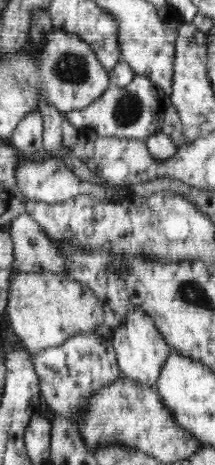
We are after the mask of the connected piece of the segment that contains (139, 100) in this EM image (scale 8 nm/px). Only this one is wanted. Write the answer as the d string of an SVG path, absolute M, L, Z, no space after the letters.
M134 75L133 79L124 87L111 86L104 91L104 94L97 98L81 111L62 113L68 117L68 121L77 129L91 128L101 130L106 137L120 139L134 139L146 142L149 136L160 132L163 123L165 108L170 105L166 95L160 87L148 77Z

